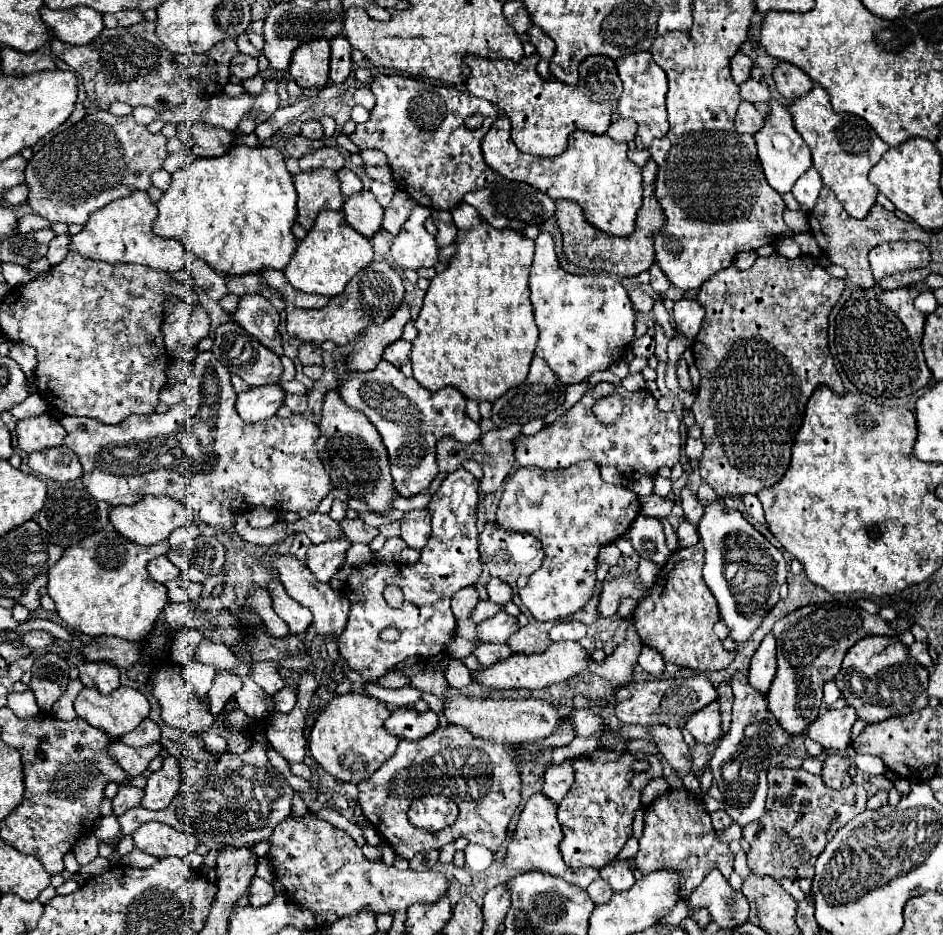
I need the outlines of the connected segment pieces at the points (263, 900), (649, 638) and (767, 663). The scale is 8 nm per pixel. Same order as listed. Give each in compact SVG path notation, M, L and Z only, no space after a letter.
M255 877L255 879L253 879L253 885L249 887L247 897L249 897L249 905L251 905L251 907L263 907L263 905L267 905L269 901L273 901L275 889L273 889L273 885L267 883L265 879Z
M697 543L695 547L671 553L669 561L657 575L653 589L649 589L637 603L633 623L641 641L663 653L667 663L695 671L715 671L727 669L733 663L735 653L725 651L721 639L713 635L713 625L719 621L719 613L717 601L711 599L711 593L701 577L703 551L703 545Z
M772 633L765 635L761 641L759 649L751 657L751 667L749 667L749 683L761 691L767 693L769 685L773 681L777 671L777 661L775 661L775 636Z

